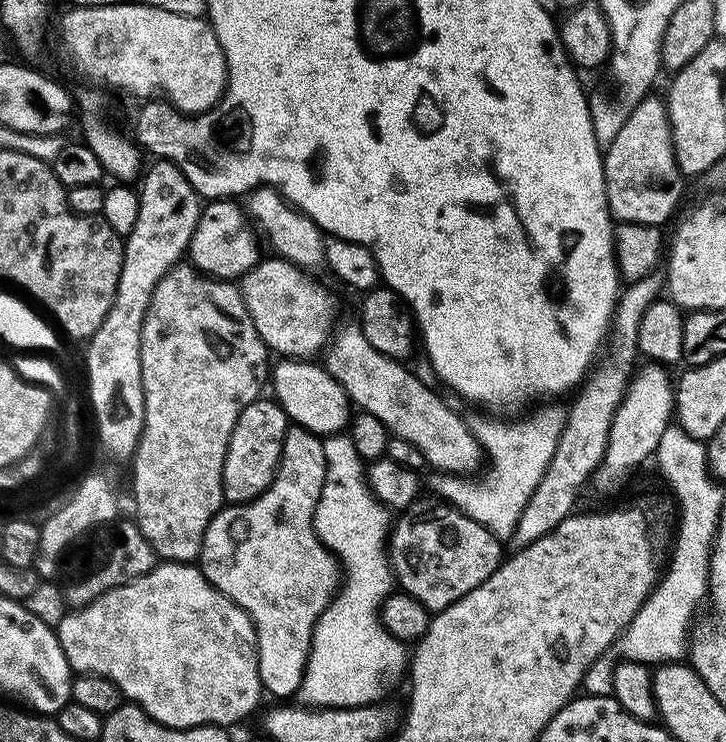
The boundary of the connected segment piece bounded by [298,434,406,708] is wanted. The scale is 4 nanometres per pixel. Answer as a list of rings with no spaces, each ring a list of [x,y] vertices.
[[[333,434],[323,437],[323,442],[326,454],[326,478],[312,524],[316,528],[318,539],[336,557],[342,569],[342,579],[336,595],[326,606],[316,625],[312,627],[312,645],[298,696],[305,705],[313,708],[357,708],[363,704],[377,703],[383,697],[380,695],[383,694],[384,687],[403,668],[404,671],[406,668],[405,645],[398,638],[390,635],[380,623],[380,608],[394,588],[392,566],[388,562],[386,551],[390,531],[390,512],[372,493],[366,475],[365,461],[360,459],[358,450],[354,450],[354,442],[348,435]]]

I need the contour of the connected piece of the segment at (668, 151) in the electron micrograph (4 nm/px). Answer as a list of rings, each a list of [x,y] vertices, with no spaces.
[[[649,94],[632,109],[622,130],[603,153],[602,175],[613,221],[664,226],[672,215],[677,215],[676,207],[680,204],[685,181],[676,164],[668,105],[661,97],[659,100],[656,94]]]

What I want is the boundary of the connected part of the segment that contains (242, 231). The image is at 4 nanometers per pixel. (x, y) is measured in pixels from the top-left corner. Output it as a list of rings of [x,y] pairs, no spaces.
[[[232,198],[207,201],[201,207],[198,226],[194,226],[194,234],[188,243],[186,256],[192,267],[213,279],[238,280],[262,259],[261,237],[247,211],[234,201]]]

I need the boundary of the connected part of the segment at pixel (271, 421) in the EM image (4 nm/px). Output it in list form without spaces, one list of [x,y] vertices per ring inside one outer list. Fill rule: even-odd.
[[[274,398],[250,402],[232,431],[224,459],[224,495],[232,504],[243,504],[259,496],[266,487],[264,472],[271,473],[280,465],[280,455],[290,421],[282,406]]]

